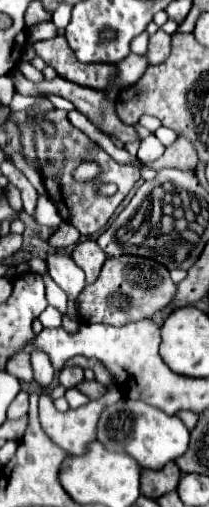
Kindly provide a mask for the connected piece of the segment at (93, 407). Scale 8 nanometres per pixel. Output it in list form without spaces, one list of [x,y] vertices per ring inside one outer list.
[[[107,385],[107,391],[95,399],[95,401],[89,401],[87,405],[79,407],[79,409],[69,409],[67,413],[59,413],[55,407],[53,407],[53,401],[39,401],[39,419],[41,419],[41,427],[45,429],[45,433],[61,447],[65,449],[69,455],[81,455],[81,453],[87,453],[89,445],[97,439],[97,421],[99,421],[99,413],[103,413],[103,409],[107,405],[113,405],[115,401],[119,401],[123,397],[121,389],[117,385]]]

